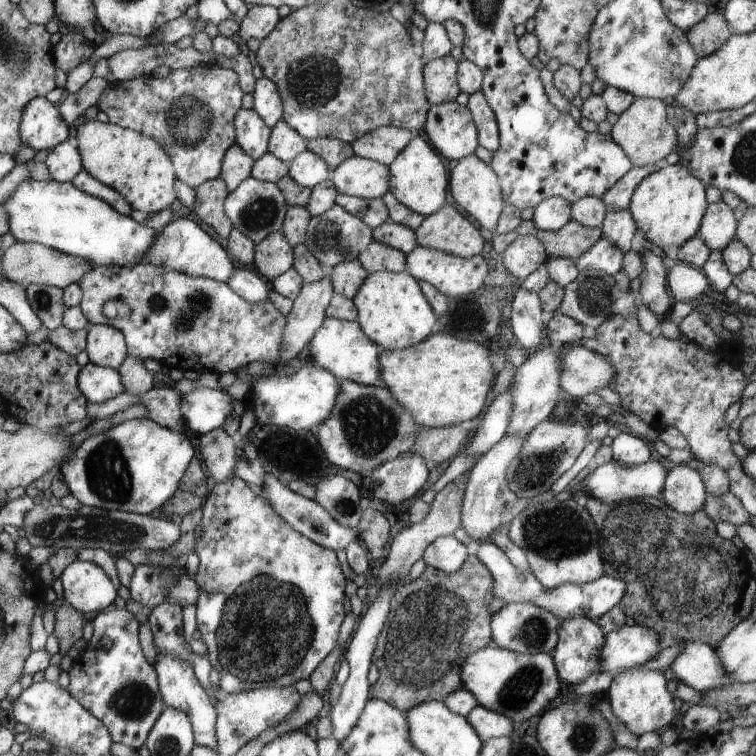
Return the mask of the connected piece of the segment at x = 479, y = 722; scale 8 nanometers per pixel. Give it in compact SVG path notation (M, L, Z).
M476 706L465 718L476 728L484 742L490 738L511 736L513 732L513 721L510 718L484 706Z

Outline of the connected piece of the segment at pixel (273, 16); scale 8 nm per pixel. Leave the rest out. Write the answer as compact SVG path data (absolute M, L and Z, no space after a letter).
M262 5L250 6L250 13L239 24L241 43L252 38L258 41L264 40L278 26L280 20L278 8Z

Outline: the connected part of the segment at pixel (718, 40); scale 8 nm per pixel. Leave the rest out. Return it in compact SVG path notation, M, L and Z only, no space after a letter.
M714 12L686 32L687 38L698 52L700 59L716 53L730 39L734 32L722 14Z

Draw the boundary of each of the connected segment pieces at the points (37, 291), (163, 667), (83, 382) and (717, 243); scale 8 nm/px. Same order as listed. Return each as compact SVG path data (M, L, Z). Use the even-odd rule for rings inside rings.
M37 283L25 287L25 294L32 310L50 332L63 325L66 304L63 303L62 289Z
M158 652L156 671L159 672L159 690L164 696L164 702L168 707L176 710L184 710L191 716L191 722L195 726L195 742L197 746L207 747L214 752L218 751L218 736L216 735L215 723L218 721L218 712L206 692L206 688L199 682L195 674L195 667L188 659L176 658L172 654Z
M89 363L83 367L79 387L88 403L104 404L124 393L124 384L118 370Z
M723 201L710 204L698 236L711 252L727 249L738 237L738 223L734 217L734 210Z

